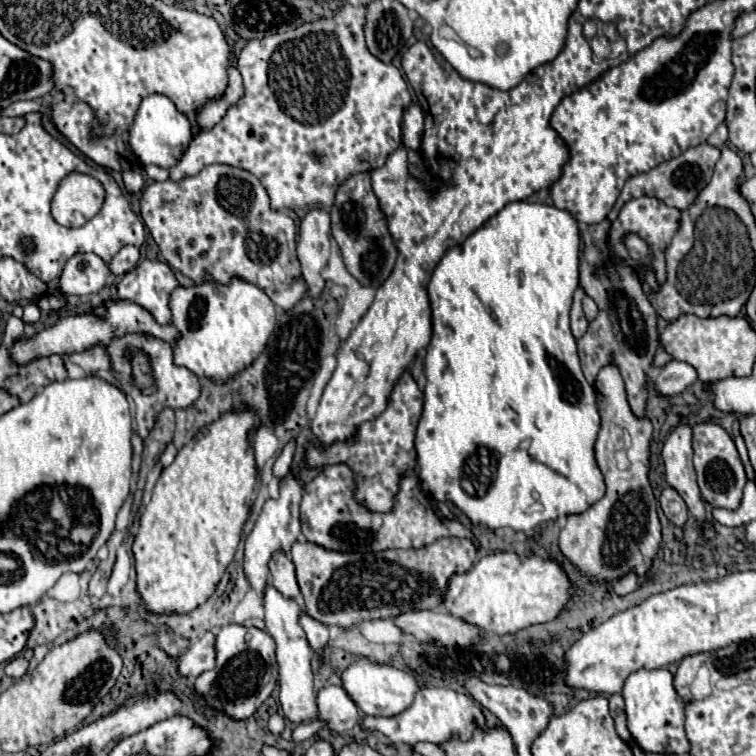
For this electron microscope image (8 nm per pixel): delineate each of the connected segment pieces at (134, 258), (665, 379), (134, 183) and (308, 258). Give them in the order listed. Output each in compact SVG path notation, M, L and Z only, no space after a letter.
M127 245L112 258L112 262L108 264L108 268L112 270L112 274L122 276L122 274L126 274L128 270L132 270L132 268L137 266L138 258L140 258L139 248Z
M672 360L664 366L662 374L656 380L656 390L664 396L674 396L684 392L696 380L696 370L680 360Z
M128 170L128 172L124 172L122 176L124 176L124 186L126 186L126 190L128 190L130 194L136 194L136 192L142 190L142 186L144 186L144 178L142 178L140 172Z
M310 210L302 224L298 227L298 260L301 266L302 276L306 280L308 286L308 294L312 298L318 298L324 290L324 278L320 276L322 268L328 264L328 256L330 256L330 216L324 210Z

